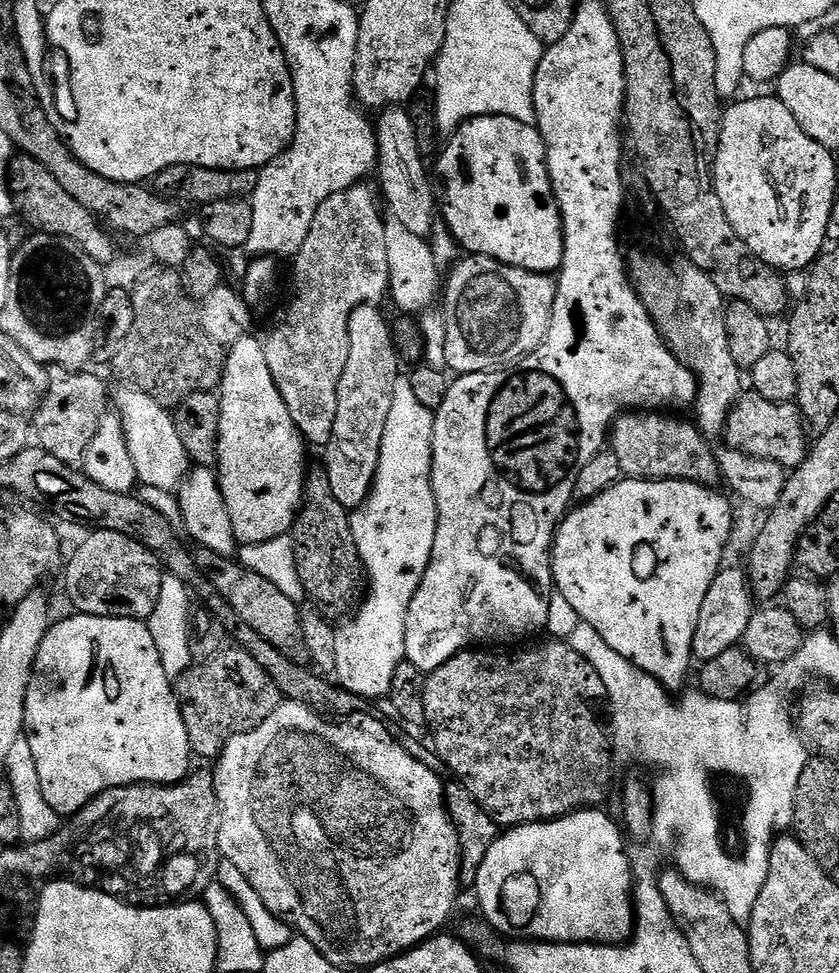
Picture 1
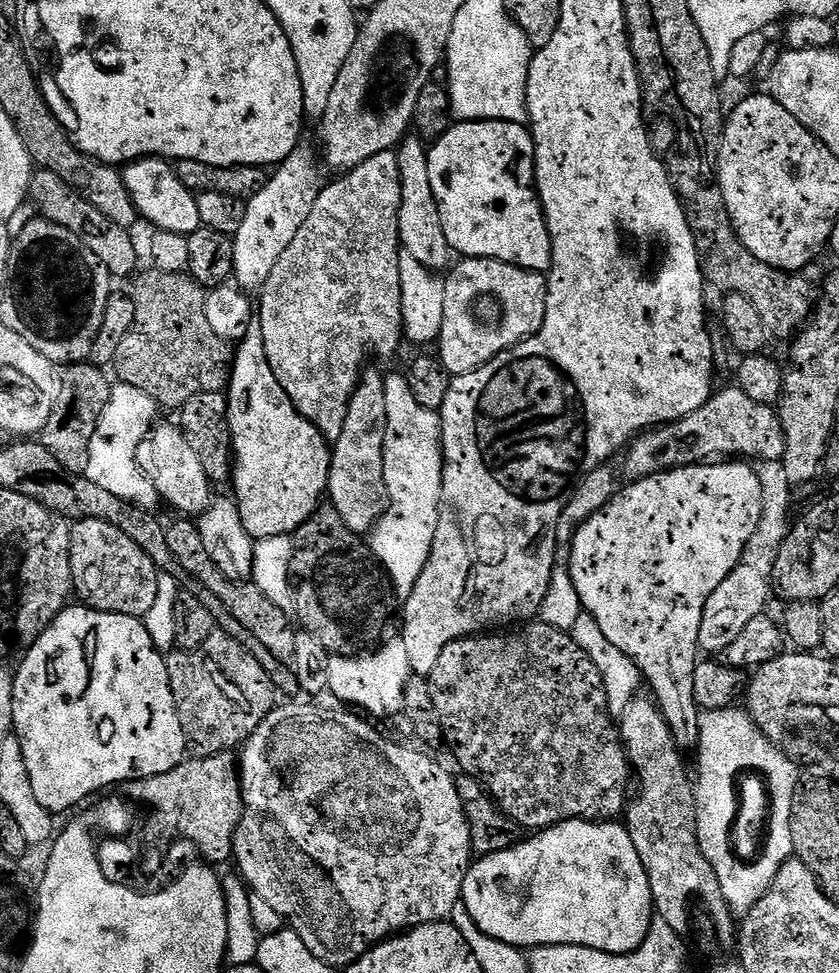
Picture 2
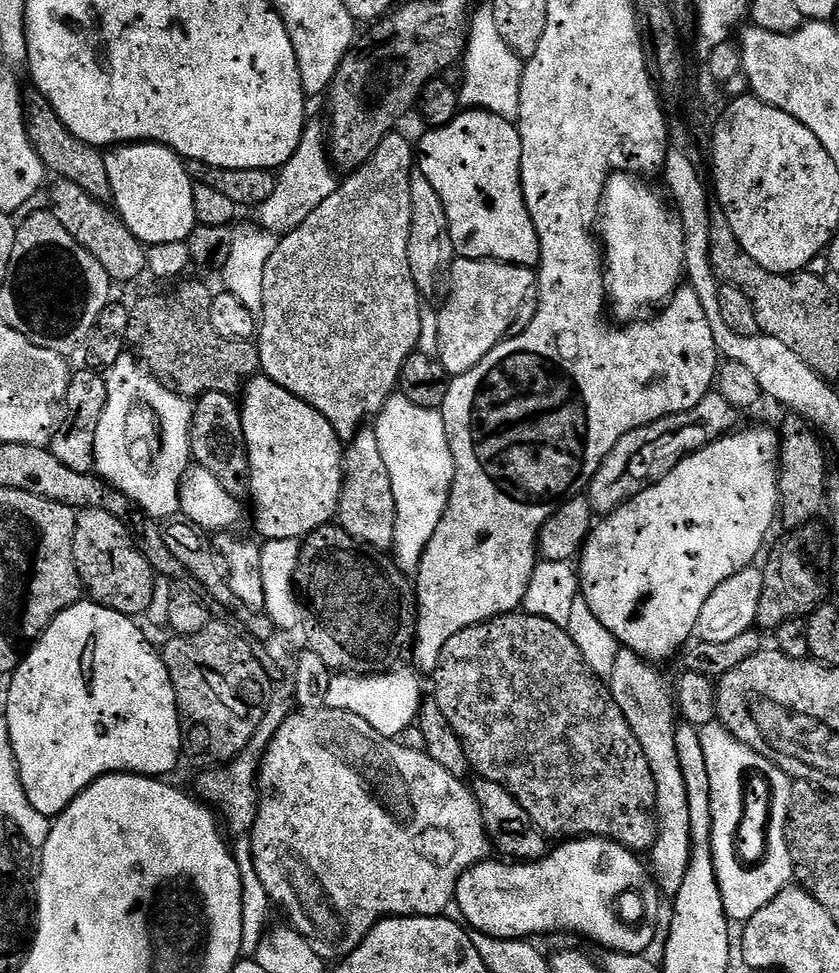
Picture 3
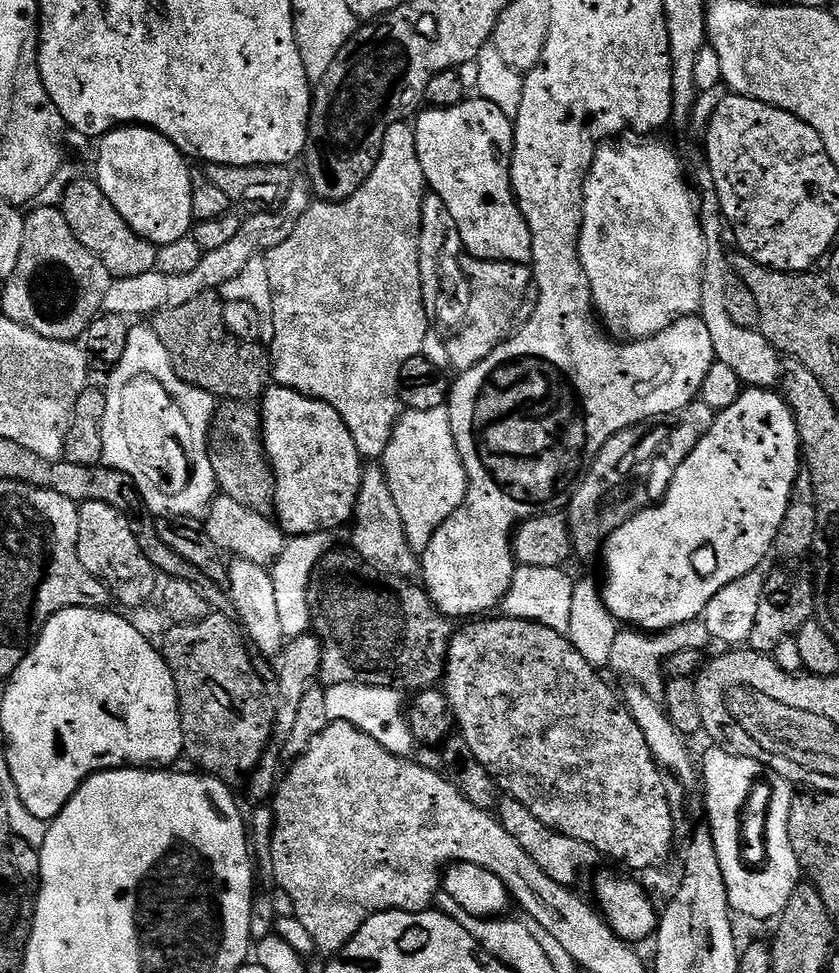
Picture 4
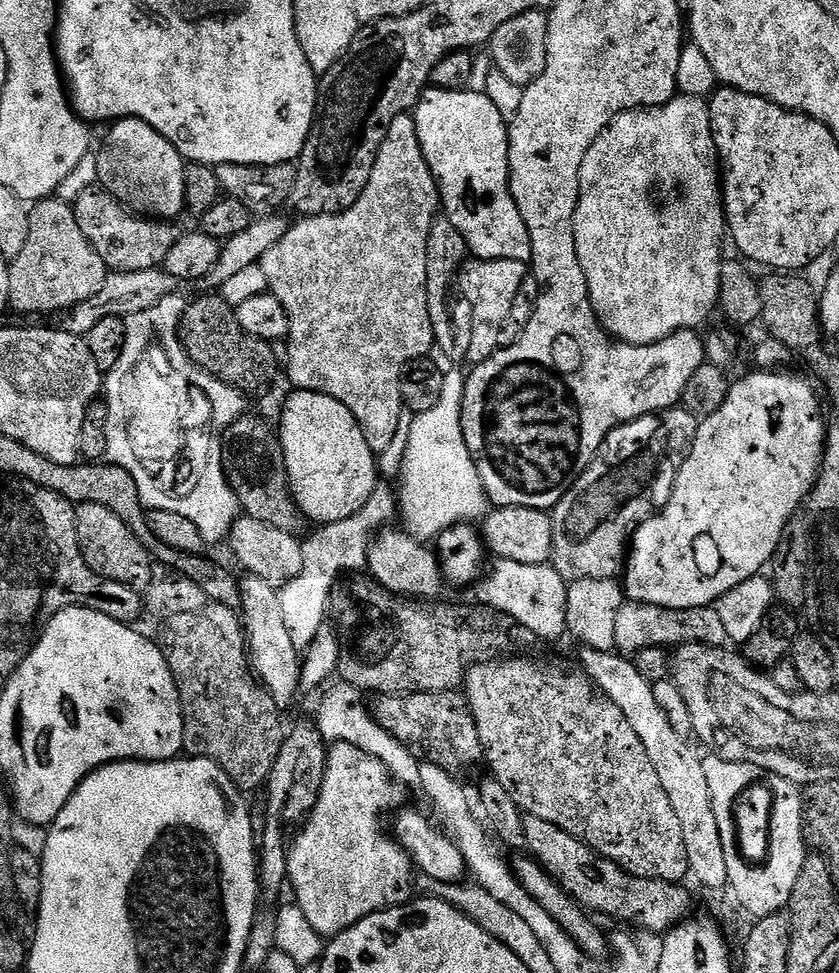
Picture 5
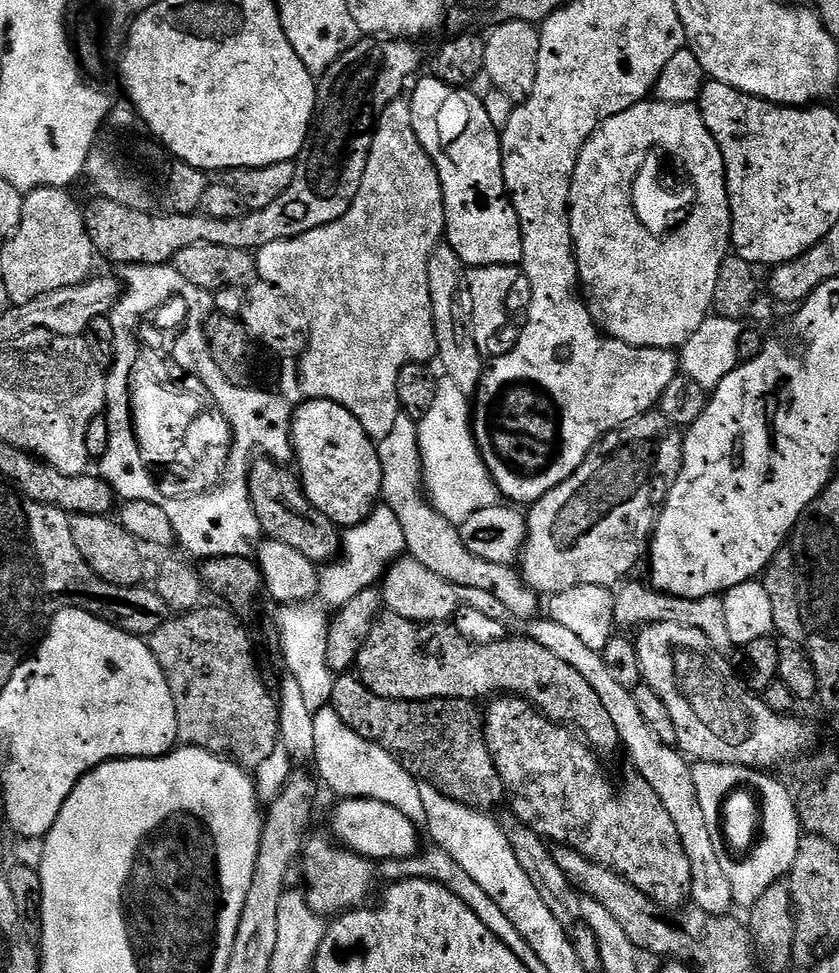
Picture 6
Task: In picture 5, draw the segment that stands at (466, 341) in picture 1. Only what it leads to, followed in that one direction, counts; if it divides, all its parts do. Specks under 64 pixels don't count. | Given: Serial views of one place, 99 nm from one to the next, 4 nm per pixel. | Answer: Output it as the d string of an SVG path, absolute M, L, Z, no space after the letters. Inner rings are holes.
M469 259L459 273L459 283L464 283L464 296L472 311L472 337L468 340L469 365L486 362L501 347L500 335L504 323L512 316L512 307L520 296L524 279L529 279L530 268L522 260L477 260Z

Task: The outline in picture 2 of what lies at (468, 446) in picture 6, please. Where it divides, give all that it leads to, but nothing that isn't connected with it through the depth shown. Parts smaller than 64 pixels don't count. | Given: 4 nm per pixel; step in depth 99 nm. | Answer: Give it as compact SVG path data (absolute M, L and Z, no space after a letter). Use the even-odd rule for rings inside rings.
M385 375L386 386L386 442L384 443L384 481L388 491L388 509L370 533L370 547L387 579L401 597L406 598L418 582L422 570L432 553L434 534L438 530L442 503L442 474L444 473L444 448L440 445L440 417L426 410L410 394L407 375Z

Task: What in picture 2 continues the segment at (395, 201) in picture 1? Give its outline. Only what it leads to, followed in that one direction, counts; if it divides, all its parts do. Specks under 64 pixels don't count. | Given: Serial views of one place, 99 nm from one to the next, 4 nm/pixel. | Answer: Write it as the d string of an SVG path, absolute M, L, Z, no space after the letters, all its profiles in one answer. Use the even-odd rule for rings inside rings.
M419 138L405 139L399 145L396 157L402 182L402 206L398 216L401 249L432 272L443 273L449 267L448 259L453 259L454 253L446 242L446 230L442 230L442 214L438 214L440 204L434 198L434 186L430 186L430 166L425 141Z

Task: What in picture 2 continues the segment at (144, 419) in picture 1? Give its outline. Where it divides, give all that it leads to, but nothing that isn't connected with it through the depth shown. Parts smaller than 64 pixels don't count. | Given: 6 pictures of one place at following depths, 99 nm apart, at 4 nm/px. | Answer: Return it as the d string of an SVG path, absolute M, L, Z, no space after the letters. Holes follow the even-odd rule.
M157 423L151 429L150 444L152 442L152 468L150 467L150 477L161 501L167 503L172 508L177 508L177 513L188 518L199 517L212 504L214 499L214 485L208 479L206 470L202 470L202 462L198 459L198 454L190 447L190 442L186 442L183 432L175 423Z

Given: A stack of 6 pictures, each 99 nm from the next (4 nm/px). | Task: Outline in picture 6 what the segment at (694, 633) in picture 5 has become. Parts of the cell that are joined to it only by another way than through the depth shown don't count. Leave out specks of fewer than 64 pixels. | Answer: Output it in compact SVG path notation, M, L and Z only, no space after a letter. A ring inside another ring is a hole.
M625 583L619 589L621 592L615 593L616 618L621 625L624 623L647 626L661 622L685 624L688 628L697 628L699 632L708 637L708 643L713 645L717 652L728 654L731 653L730 650L733 651L730 626L727 625L724 602L719 595L691 600L682 596L671 596L669 592L660 592L659 589L649 586L647 583L644 583L645 585L632 583Z

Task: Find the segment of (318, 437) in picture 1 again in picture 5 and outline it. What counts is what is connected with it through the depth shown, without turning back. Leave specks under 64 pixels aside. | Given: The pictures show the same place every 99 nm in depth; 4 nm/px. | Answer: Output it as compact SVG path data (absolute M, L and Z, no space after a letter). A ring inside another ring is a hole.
M405 114L394 118L394 122L390 122L390 130L386 130L386 138L382 142L382 146L378 150L378 158L374 162L374 170L370 174L370 182L366 182L366 190L362 190L362 194L358 198L358 202L354 202L354 206L350 206L345 212L338 212L330 216L306 216L297 219L295 223L288 229L288 233L278 241L270 250L266 250L263 260L259 266L266 274L266 282L268 283L268 292L278 298L278 302L282 304L282 310L288 315L288 334L286 337L286 345L288 344L288 376L292 379L291 387L302 392L317 392L318 394L326 394L330 398L334 398L338 402L342 402L342 406L346 406L346 410L350 410L350 414L354 414L354 418L362 426L362 434L366 434L366 442L370 442L370 450L374 453L381 453L386 450L386 446L390 446L390 442L394 442L394 434L398 434L398 430L402 426L400 415L405 415L406 409L402 402L402 394L400 393L400 379L402 378L402 370L412 360L423 360L431 353L434 347L434 337L432 334L432 323L430 322L430 310L428 309L428 283L426 282L426 242L430 238L430 226L434 226L434 222L438 219L438 213L441 211L440 202L440 185L437 184L434 174L430 170L430 166L424 157L424 151L420 145L418 138L418 130L416 129L416 121L411 115Z

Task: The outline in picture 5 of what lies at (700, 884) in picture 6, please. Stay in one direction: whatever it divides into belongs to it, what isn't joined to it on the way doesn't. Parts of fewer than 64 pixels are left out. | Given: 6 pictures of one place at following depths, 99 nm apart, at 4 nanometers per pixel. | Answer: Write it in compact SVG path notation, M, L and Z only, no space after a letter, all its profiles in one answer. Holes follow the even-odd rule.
M584 648L581 653L580 662L588 676L623 711L634 732L642 739L650 760L654 762L655 772L667 792L674 816L681 823L691 879L694 878L707 891L722 888L728 884L726 856L718 831L718 820L714 817L713 804L710 802L703 759L687 745L685 737L674 733L666 714L662 713L654 699L653 683L642 678L631 659L613 651L596 651L593 648Z

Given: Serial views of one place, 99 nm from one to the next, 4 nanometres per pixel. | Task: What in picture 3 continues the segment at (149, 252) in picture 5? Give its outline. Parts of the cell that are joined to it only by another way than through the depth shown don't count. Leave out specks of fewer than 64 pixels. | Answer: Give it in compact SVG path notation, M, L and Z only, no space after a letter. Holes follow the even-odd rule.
M57 179L55 183L50 188L52 215L66 226L70 238L77 240L83 248L90 250L90 254L94 254L94 258L98 258L98 262L102 262L102 270L110 274L113 282L128 284L148 272L148 248L105 201L90 198L82 186L74 186L74 182L69 180Z

